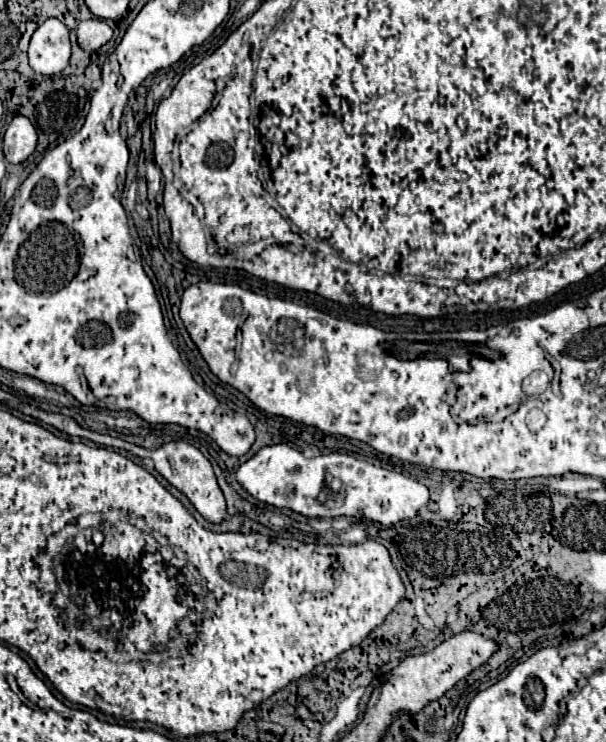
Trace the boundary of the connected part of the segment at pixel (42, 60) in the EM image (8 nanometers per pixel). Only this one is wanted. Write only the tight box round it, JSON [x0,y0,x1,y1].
[29,17,69,75]

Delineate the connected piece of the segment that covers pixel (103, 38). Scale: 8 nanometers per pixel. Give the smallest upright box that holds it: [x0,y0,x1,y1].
[77,19,111,51]

